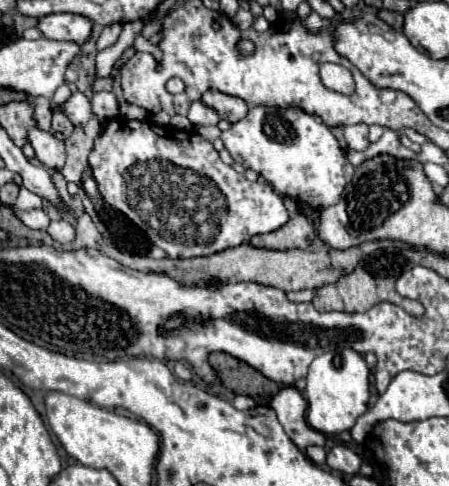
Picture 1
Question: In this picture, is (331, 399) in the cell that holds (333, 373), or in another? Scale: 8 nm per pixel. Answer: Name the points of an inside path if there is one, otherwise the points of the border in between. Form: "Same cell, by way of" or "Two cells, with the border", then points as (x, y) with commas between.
Same cell, by way of (322, 394)

